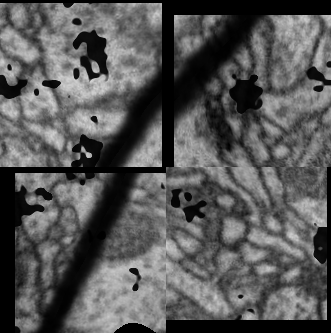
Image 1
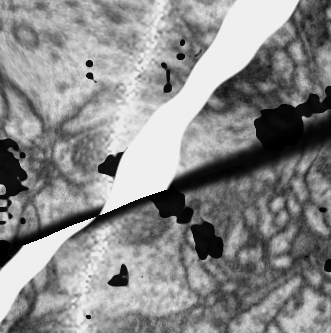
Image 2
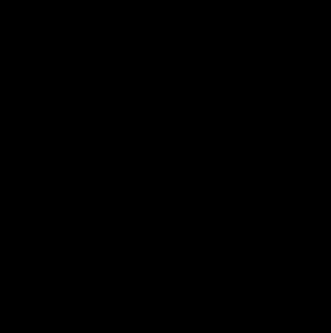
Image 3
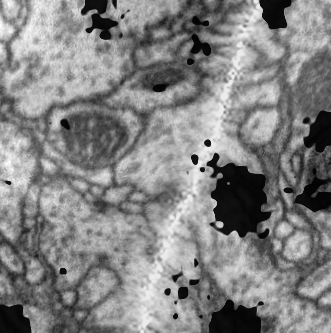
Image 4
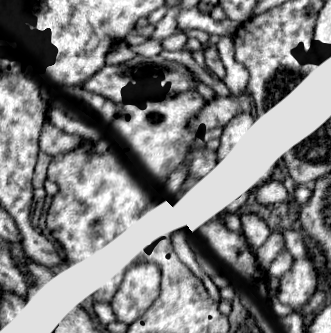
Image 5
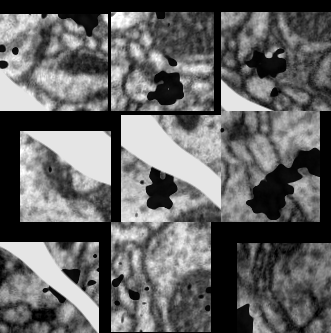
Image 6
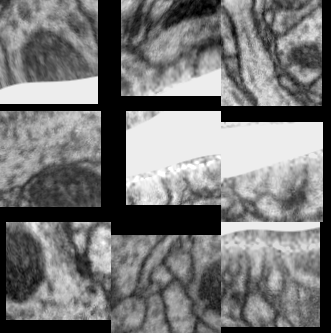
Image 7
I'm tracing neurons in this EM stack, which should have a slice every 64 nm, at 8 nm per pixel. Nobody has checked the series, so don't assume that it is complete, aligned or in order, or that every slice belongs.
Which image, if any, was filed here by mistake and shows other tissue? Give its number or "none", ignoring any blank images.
none

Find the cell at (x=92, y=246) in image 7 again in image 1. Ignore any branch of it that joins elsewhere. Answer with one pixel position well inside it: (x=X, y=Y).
(x=252, y=254)

